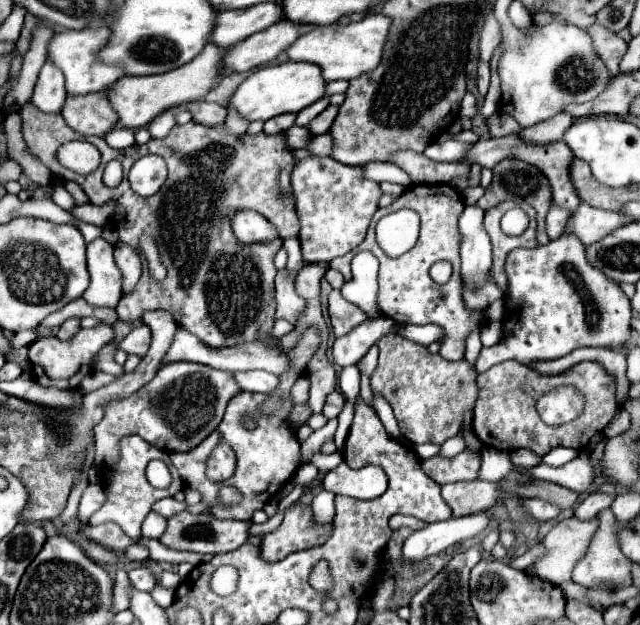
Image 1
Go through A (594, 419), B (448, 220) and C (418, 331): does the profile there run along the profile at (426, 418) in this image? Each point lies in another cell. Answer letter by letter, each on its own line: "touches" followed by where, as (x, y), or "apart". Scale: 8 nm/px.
A: touches (476, 392)
B: touches (449, 359)
C: touches (409, 339)

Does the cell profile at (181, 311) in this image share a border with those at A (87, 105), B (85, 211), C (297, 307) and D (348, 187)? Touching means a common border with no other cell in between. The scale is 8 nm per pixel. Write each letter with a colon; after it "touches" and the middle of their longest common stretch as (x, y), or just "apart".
A: touches (67, 123)
B: touches (103, 204)
C: touches (274, 295)
D: touches (294, 199)

